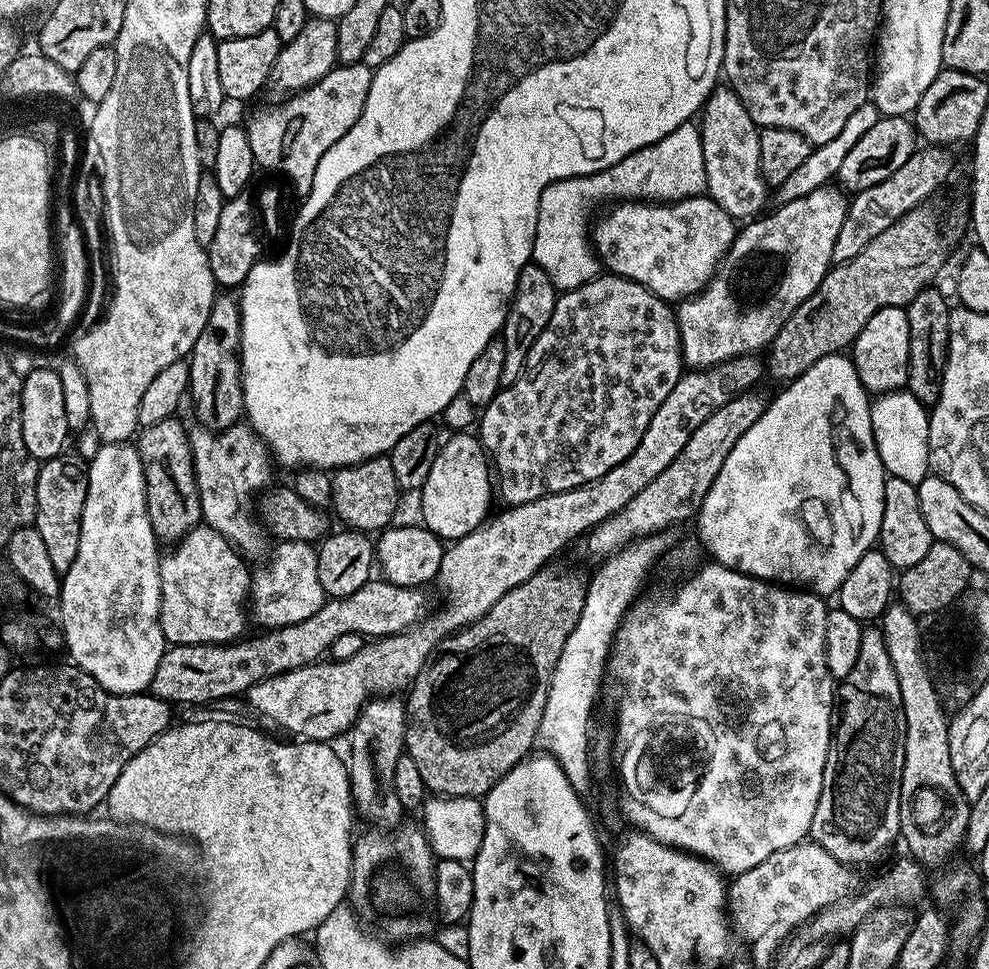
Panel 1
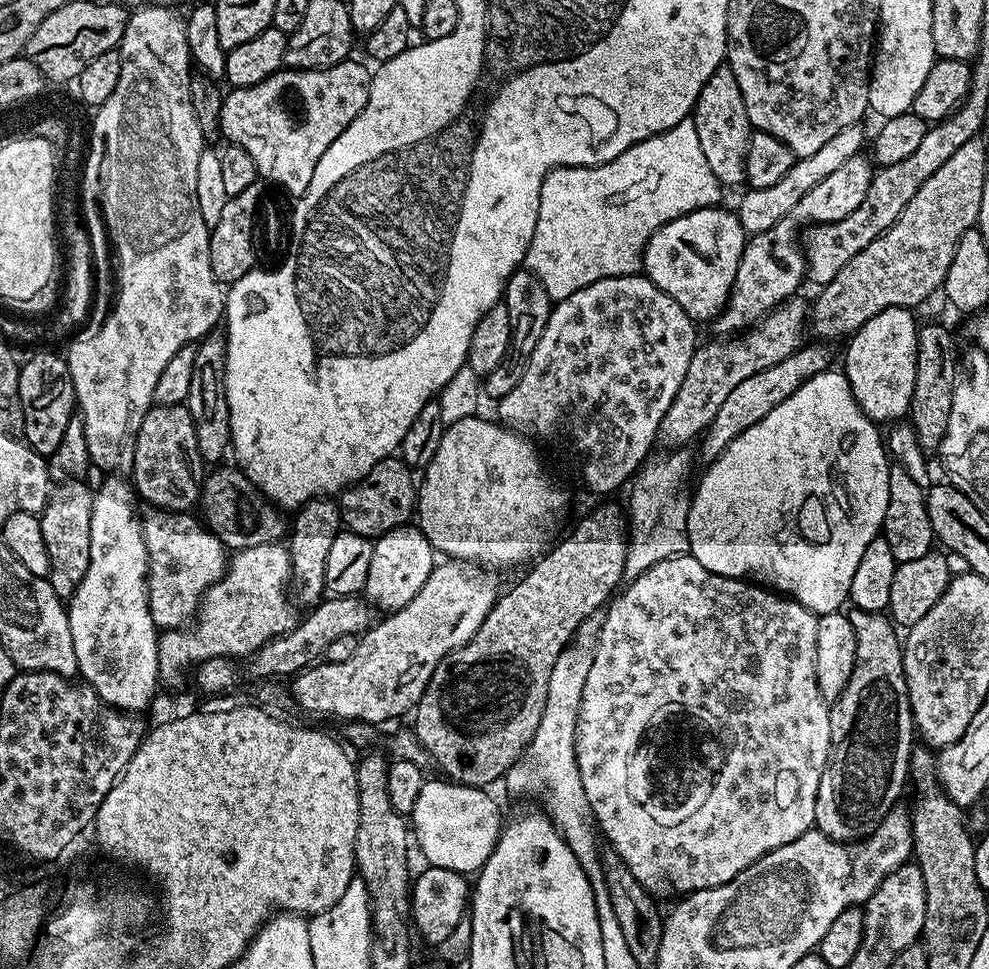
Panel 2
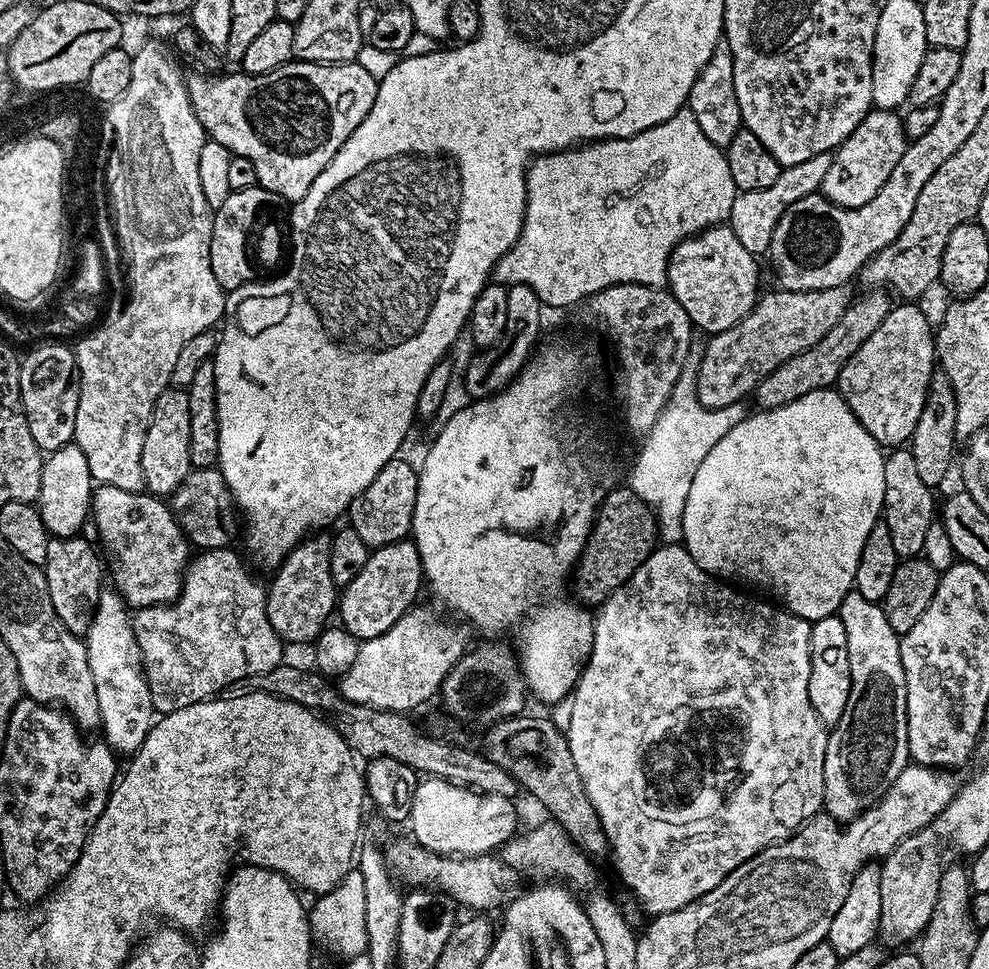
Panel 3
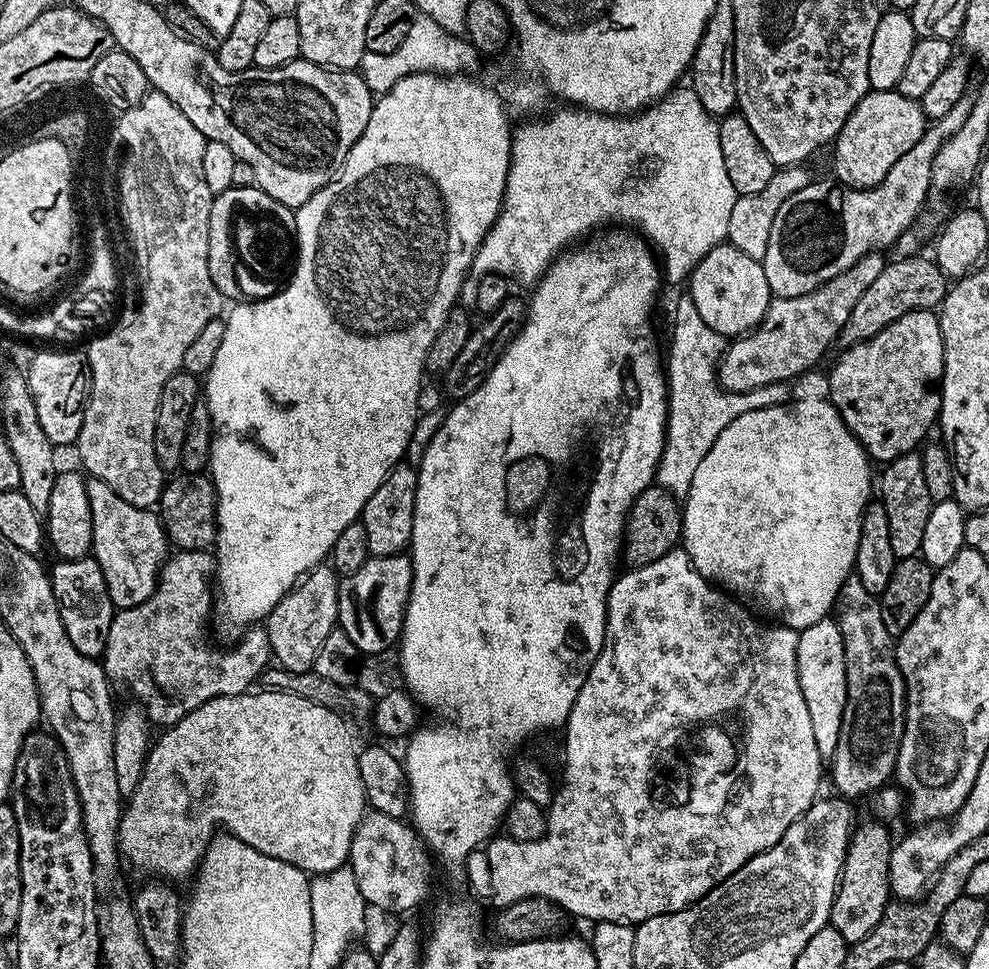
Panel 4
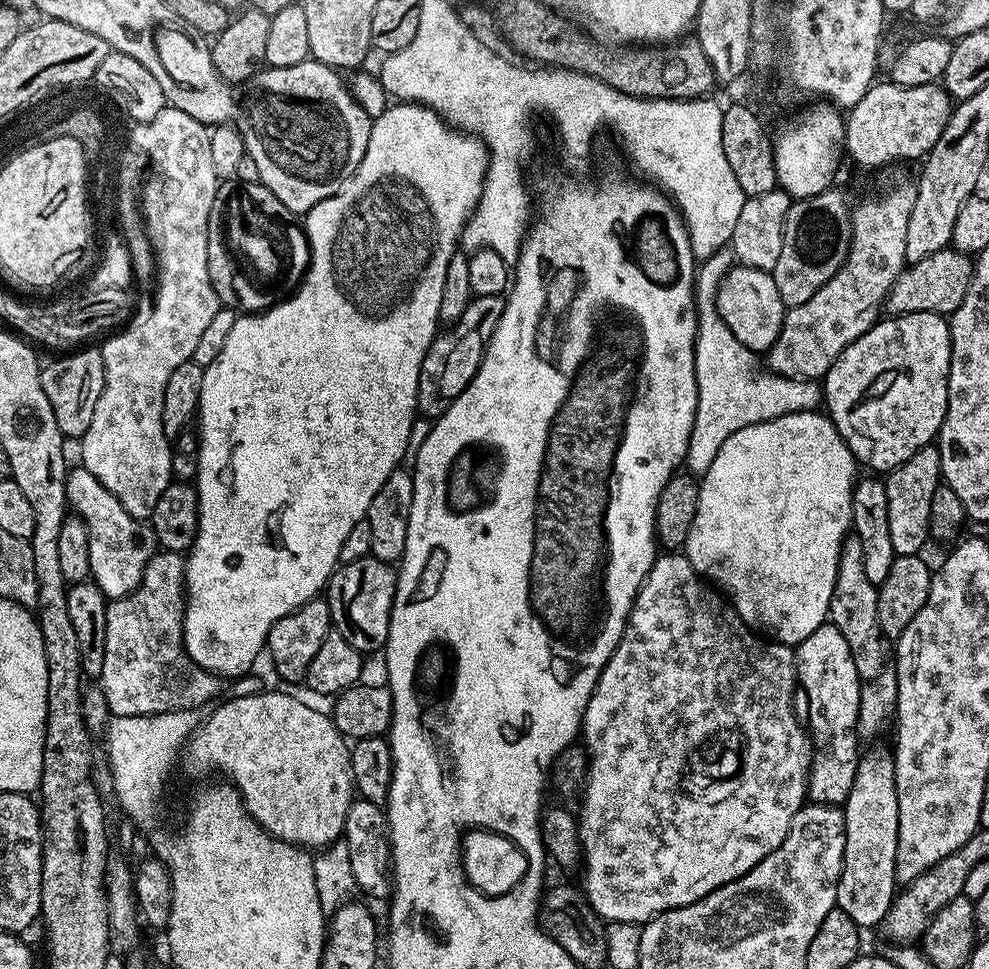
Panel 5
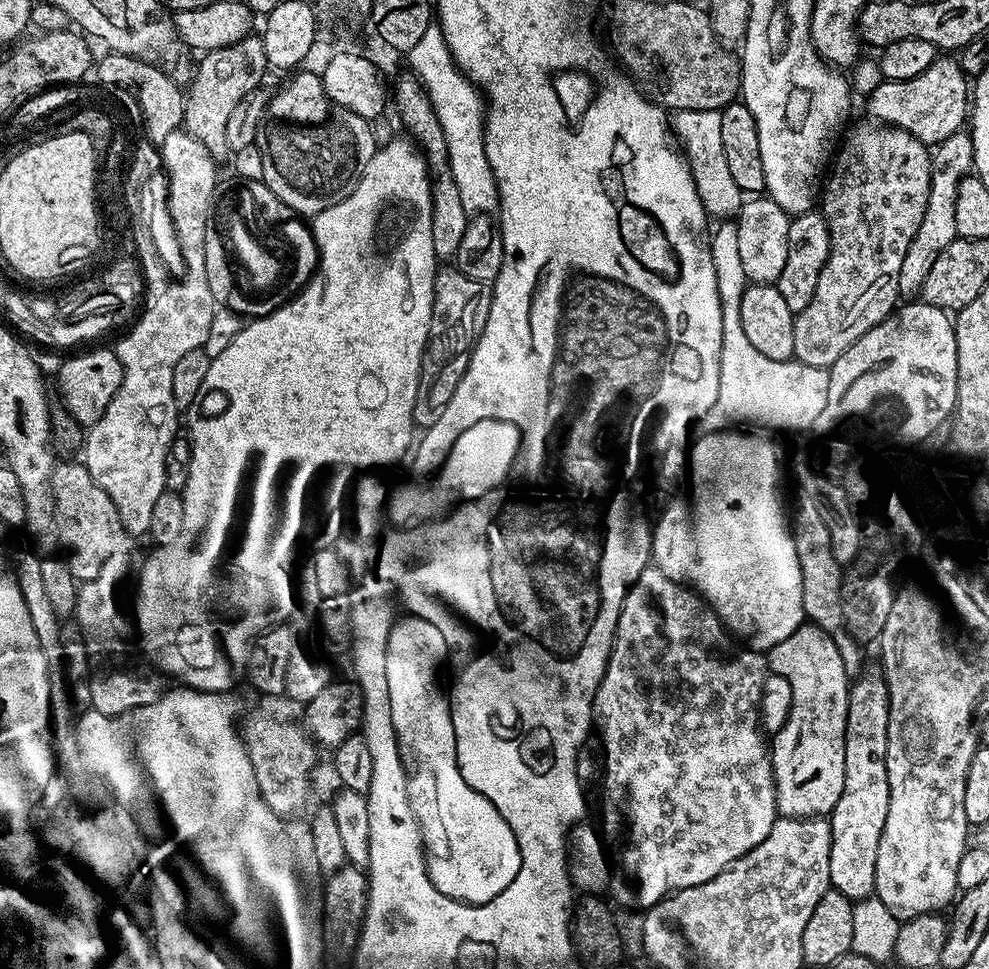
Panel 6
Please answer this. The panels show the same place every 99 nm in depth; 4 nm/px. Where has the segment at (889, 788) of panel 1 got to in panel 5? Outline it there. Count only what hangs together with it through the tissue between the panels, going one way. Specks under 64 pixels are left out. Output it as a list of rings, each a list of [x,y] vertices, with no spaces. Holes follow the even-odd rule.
[[[854,534],[845,536],[840,546],[838,574],[828,614],[830,623],[840,631],[842,638],[846,638],[846,646],[850,646],[850,658],[854,658],[854,670],[858,670],[860,697],[856,735],[864,742],[872,740],[882,735],[887,728],[889,731],[896,714],[896,657],[893,641],[884,635],[878,622],[878,588],[870,582],[870,578],[866,578],[862,563],[862,542]]]

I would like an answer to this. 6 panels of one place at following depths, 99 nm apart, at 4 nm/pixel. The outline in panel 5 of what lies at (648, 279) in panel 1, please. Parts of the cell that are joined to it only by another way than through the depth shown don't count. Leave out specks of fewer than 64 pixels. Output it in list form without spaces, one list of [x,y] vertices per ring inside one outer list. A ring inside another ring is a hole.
[[[743,266],[729,268],[722,278],[720,289],[716,292],[716,310],[734,338],[738,338],[738,342],[754,354],[767,353],[774,346],[786,311],[772,273]]]

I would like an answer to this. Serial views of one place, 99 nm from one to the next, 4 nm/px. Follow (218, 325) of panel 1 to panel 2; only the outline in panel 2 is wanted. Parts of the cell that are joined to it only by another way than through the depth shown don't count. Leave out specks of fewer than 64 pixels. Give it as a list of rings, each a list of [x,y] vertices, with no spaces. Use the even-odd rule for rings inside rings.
[[[213,330],[196,344],[194,354],[194,378],[190,378],[190,394],[187,406],[190,418],[194,418],[194,438],[198,438],[198,450],[201,461],[208,466],[216,466],[225,455],[229,455],[232,446],[230,434],[230,410],[224,393],[224,371],[226,370],[226,346],[228,341],[225,333]]]

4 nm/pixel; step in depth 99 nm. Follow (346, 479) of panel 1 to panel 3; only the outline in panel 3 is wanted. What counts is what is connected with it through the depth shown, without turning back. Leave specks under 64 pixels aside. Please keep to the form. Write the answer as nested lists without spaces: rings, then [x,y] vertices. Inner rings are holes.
[[[397,458],[386,462],[382,470],[378,470],[378,478],[354,498],[354,502],[346,513],[347,523],[356,533],[362,537],[362,542],[370,550],[390,546],[399,540],[409,539],[414,518],[414,506],[416,505],[416,491],[420,481],[417,469],[403,458]]]

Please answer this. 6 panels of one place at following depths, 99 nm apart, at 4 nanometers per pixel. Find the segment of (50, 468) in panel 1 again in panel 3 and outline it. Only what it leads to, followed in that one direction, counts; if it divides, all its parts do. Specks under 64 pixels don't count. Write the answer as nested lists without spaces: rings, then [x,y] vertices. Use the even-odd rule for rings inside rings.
[[[83,535],[49,539],[46,546],[46,562],[43,564],[46,586],[50,590],[50,602],[66,630],[81,638],[87,636],[88,627],[100,605],[100,594],[106,580],[106,570],[100,566],[97,545],[83,540]]]

